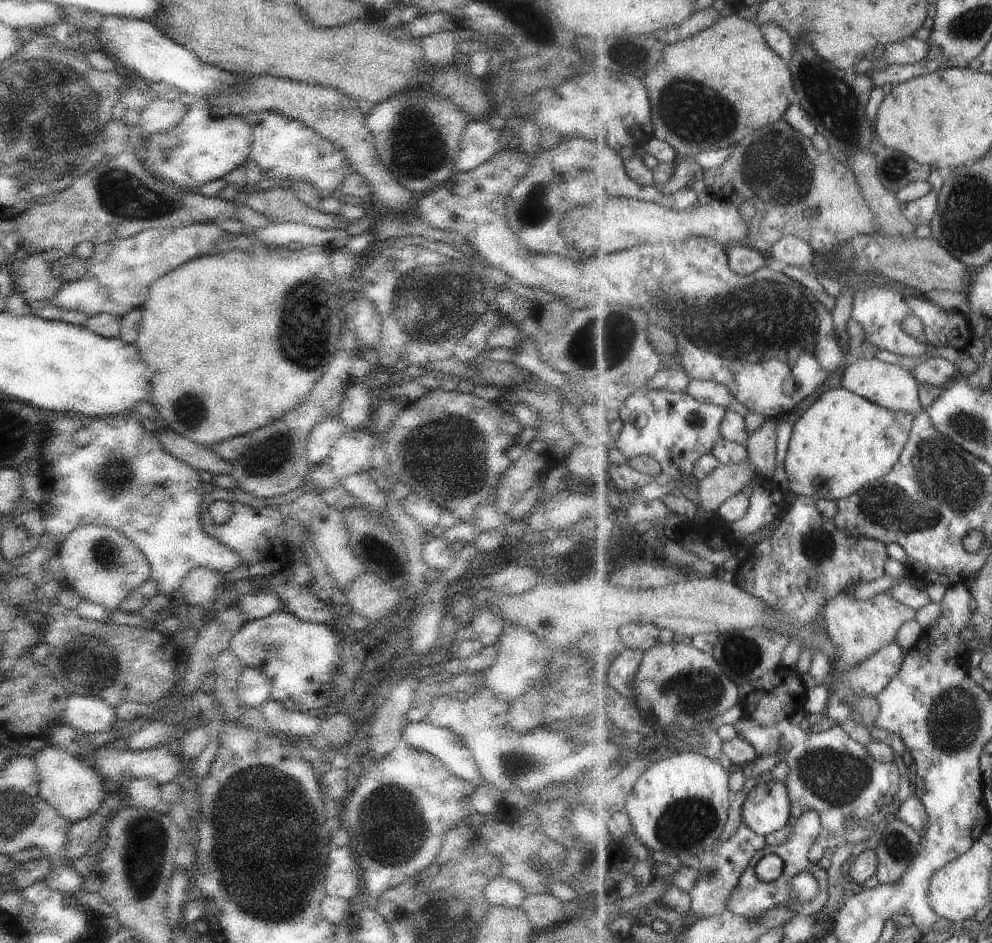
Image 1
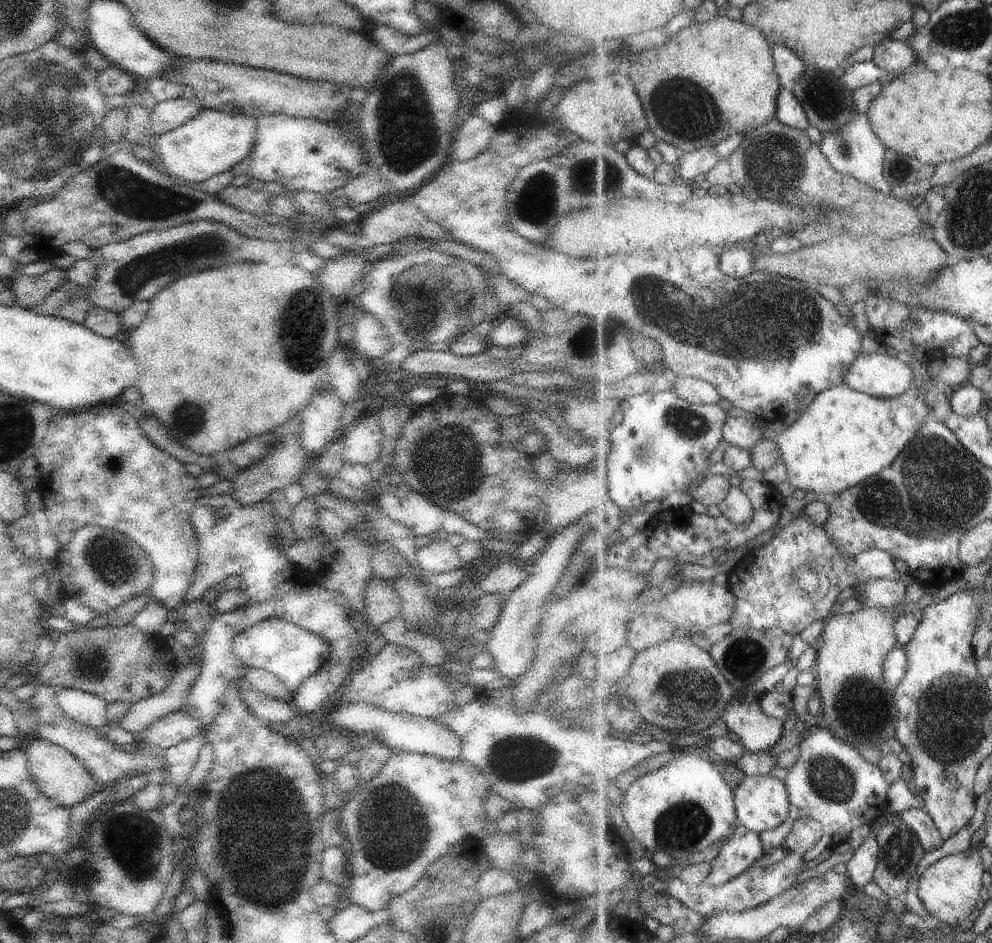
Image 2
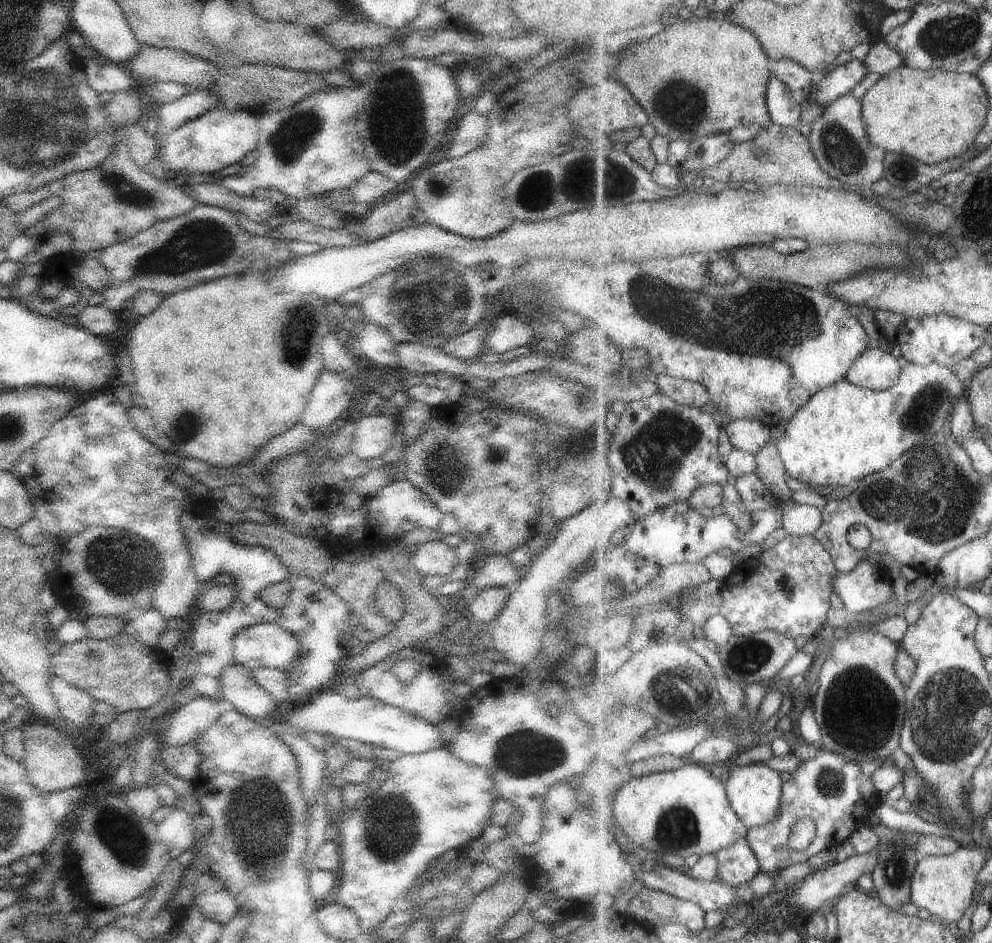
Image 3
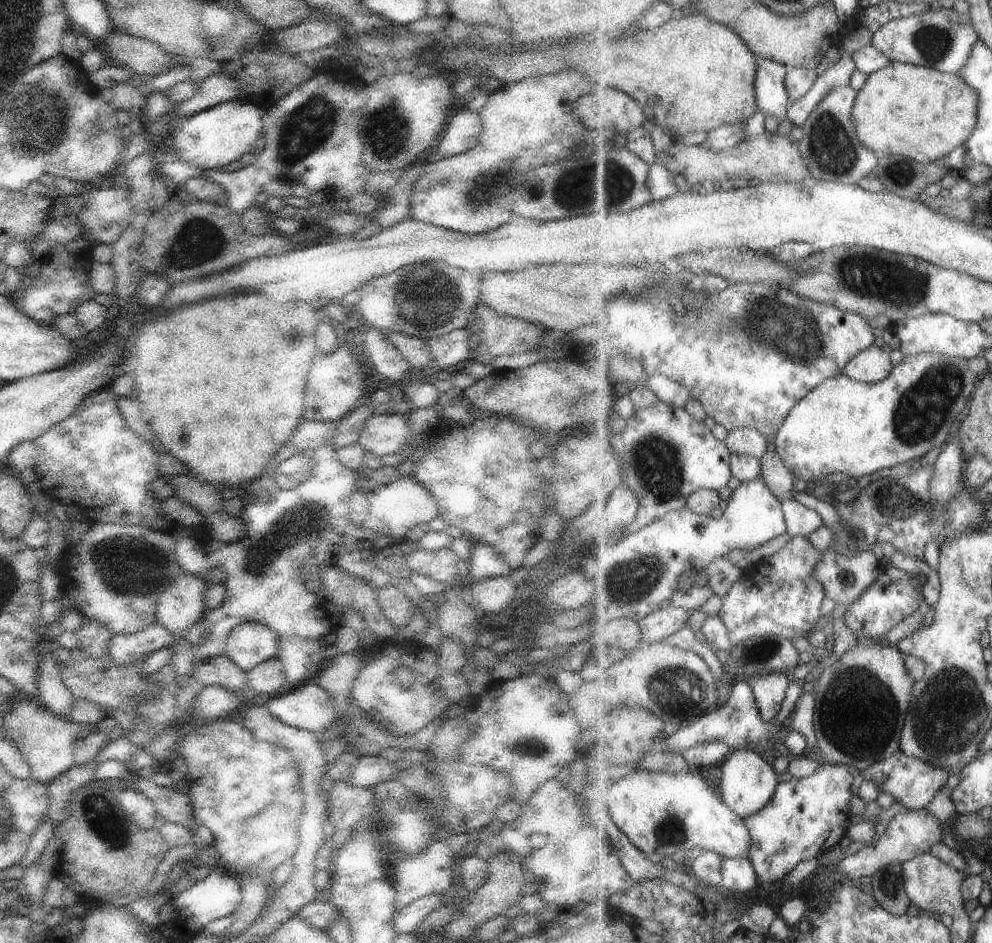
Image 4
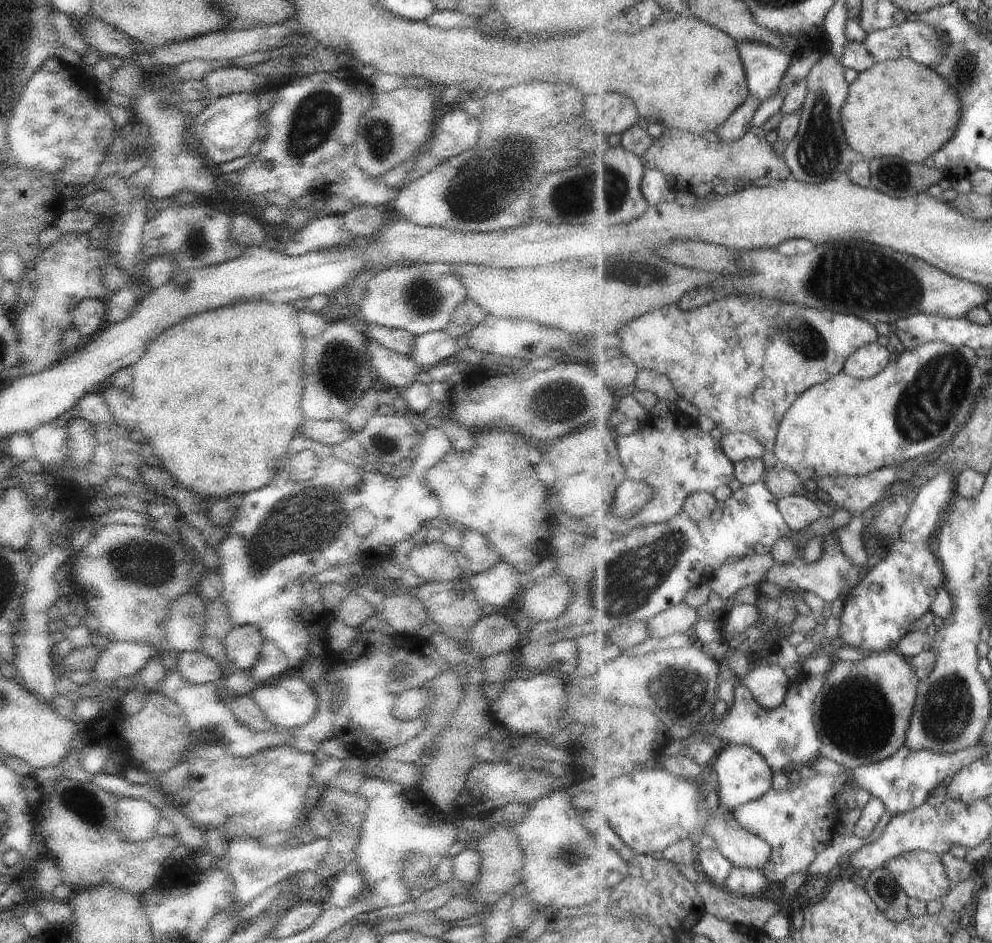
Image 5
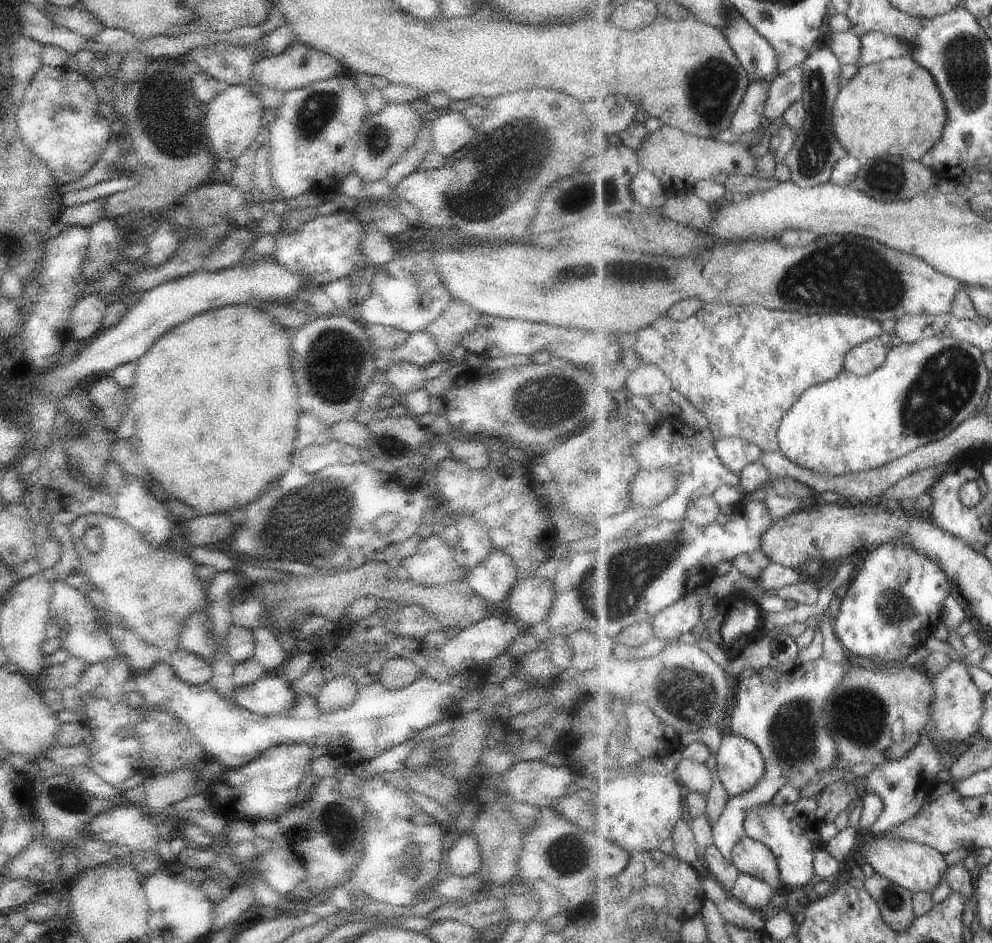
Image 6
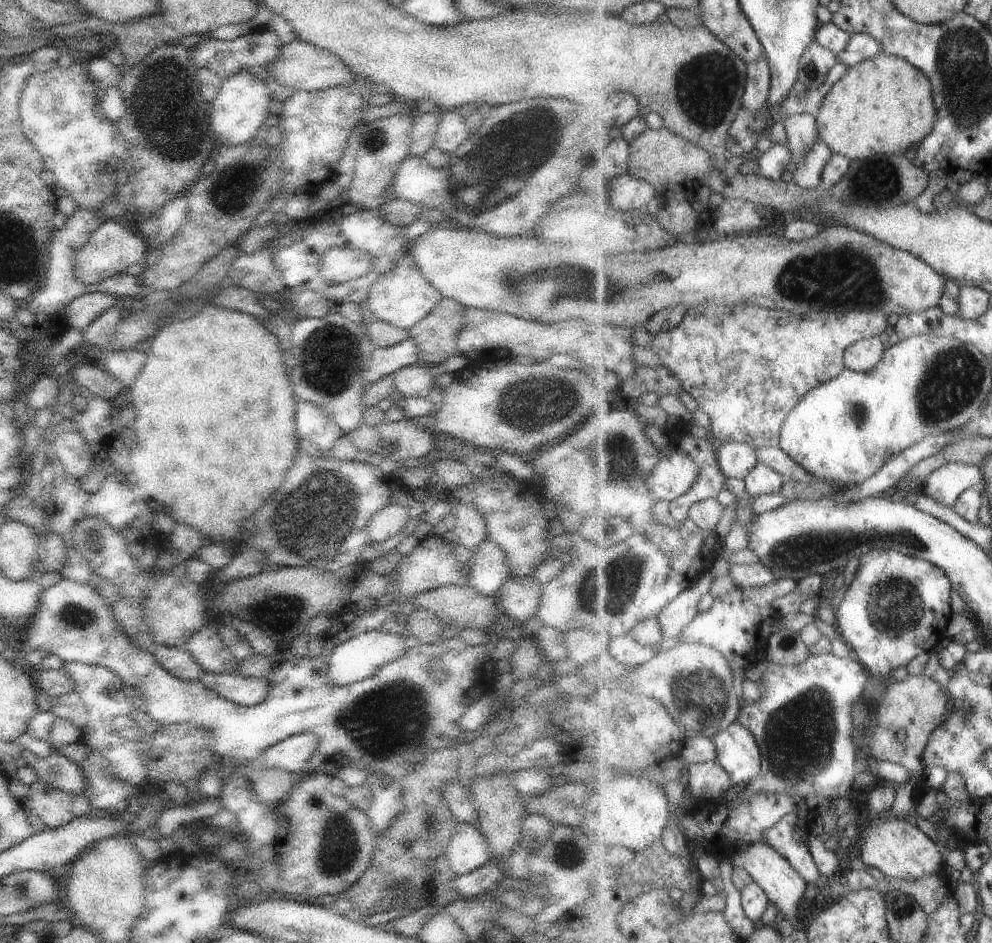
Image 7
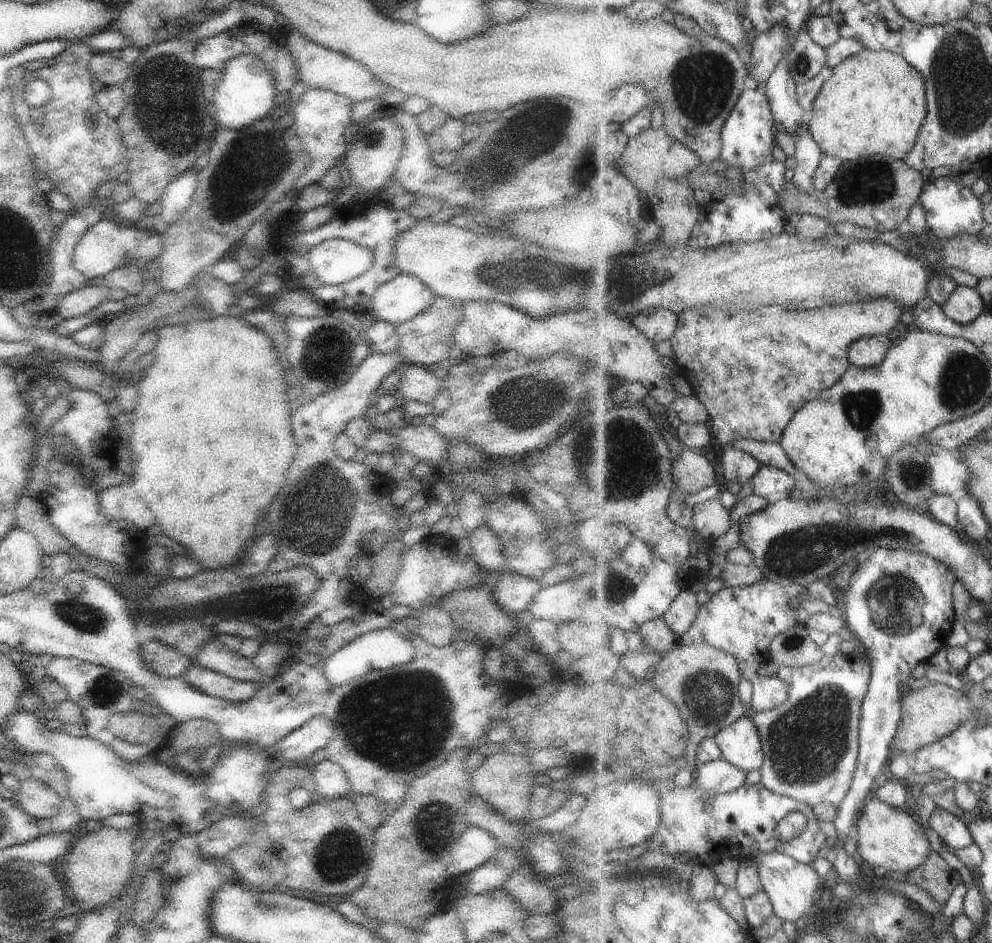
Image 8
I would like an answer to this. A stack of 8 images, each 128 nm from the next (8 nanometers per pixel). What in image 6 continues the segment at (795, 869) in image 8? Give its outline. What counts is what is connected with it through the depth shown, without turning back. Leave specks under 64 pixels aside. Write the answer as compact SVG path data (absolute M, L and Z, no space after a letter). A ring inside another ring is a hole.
M743 835L732 850L732 862L742 873L766 880L776 891L785 889L775 853L761 841Z

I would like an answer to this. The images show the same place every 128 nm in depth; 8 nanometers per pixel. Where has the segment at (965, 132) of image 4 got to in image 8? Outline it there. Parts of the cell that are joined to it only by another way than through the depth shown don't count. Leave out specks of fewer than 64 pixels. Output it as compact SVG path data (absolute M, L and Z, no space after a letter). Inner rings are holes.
M865 48L838 64L833 74L824 82L813 103L808 118L808 129L825 155L839 157L842 161L855 162L857 158L865 154L867 156L869 154L887 155L899 160L904 159L916 146L915 140L917 140L919 128L927 115L928 97L925 92L923 74L917 72L917 68L913 68L900 54Z

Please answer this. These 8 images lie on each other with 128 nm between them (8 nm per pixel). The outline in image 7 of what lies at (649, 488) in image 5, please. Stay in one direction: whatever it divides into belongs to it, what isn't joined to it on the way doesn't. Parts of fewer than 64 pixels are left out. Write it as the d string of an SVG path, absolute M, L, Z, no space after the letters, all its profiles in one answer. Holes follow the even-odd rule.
M675 451L665 456L657 472L649 478L658 501L679 499L700 482L702 466L687 452Z

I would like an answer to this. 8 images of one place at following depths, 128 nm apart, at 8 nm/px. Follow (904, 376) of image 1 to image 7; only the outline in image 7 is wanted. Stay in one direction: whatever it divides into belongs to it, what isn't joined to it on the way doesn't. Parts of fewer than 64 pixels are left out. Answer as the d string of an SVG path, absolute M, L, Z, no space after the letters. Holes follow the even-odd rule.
M878 336L867 337L852 344L845 351L843 361L849 369L869 372L881 362L887 350L887 344L881 342L881 338Z

